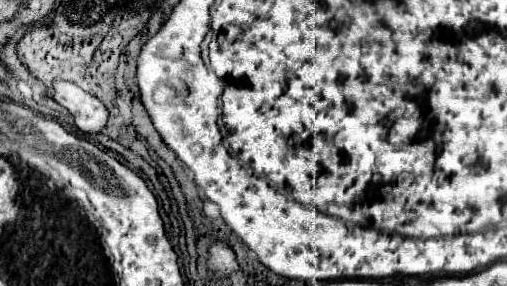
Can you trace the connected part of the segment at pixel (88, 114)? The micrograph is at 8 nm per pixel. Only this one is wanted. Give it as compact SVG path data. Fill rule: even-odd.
M54 80L52 98L74 116L74 122L82 132L96 134L106 126L108 120L106 106L80 86L64 80Z

